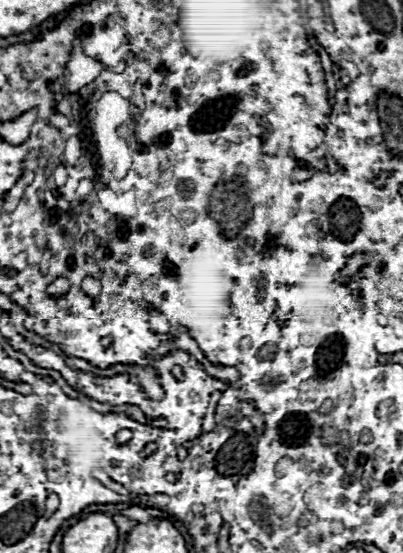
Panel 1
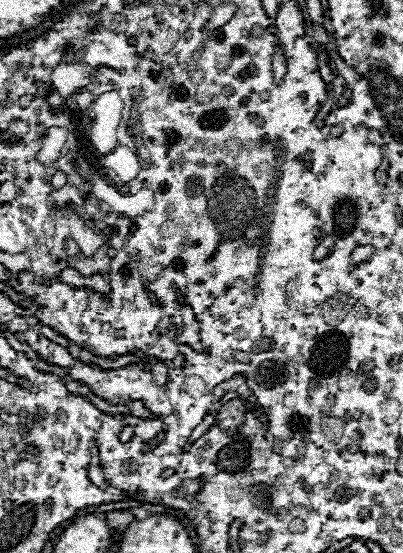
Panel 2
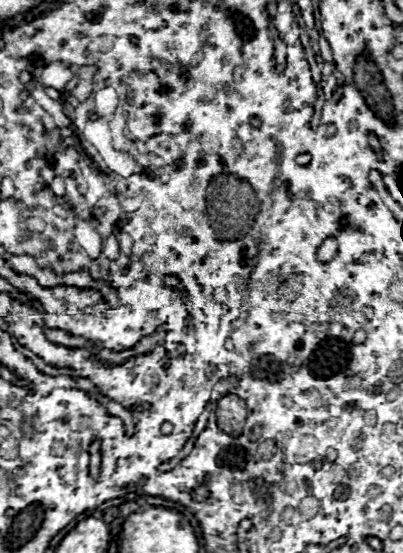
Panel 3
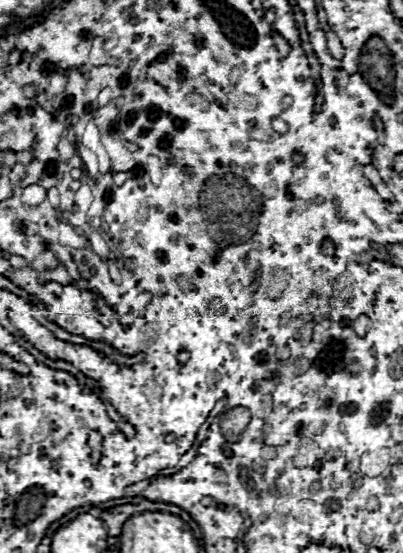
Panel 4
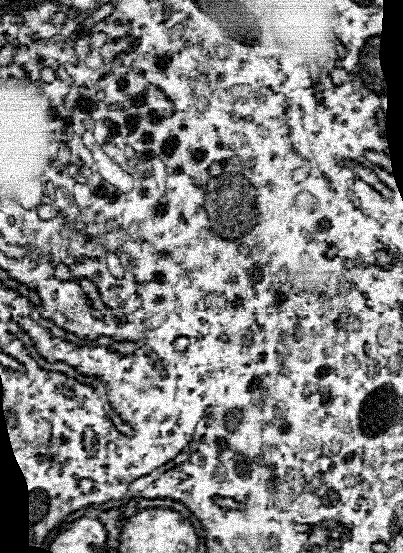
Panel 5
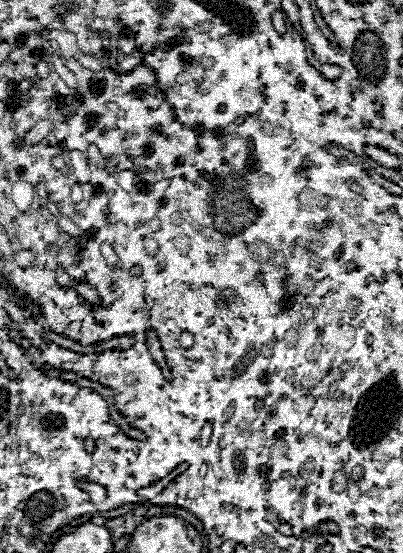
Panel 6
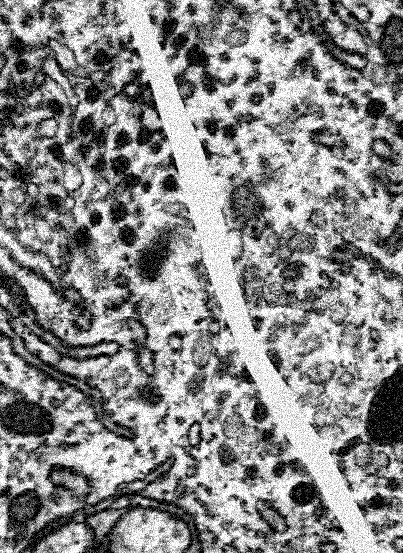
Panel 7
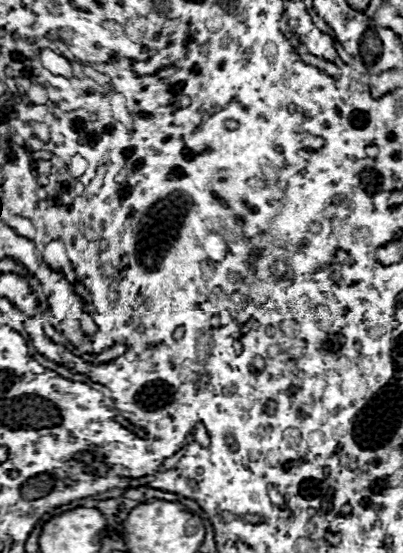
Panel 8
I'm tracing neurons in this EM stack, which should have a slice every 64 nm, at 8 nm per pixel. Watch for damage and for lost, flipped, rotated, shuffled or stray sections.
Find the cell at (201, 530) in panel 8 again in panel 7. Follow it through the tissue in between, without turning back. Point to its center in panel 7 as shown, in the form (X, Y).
(146, 540)

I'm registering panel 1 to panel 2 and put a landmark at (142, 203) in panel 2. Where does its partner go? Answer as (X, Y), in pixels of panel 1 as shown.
(132, 204)

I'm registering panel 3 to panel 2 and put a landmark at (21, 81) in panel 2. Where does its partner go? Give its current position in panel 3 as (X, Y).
(16, 76)

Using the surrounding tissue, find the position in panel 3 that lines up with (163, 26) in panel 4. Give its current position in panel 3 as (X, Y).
(164, 31)

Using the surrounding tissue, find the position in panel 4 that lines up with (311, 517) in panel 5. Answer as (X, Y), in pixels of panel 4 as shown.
(311, 523)

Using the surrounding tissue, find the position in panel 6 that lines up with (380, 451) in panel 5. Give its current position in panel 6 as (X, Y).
(370, 455)

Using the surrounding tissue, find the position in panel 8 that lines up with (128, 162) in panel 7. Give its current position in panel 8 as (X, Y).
(136, 151)

